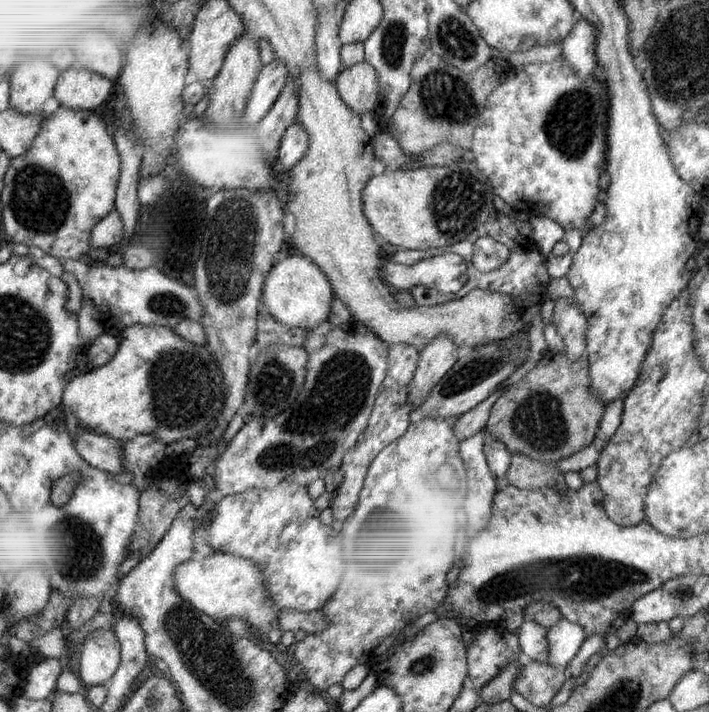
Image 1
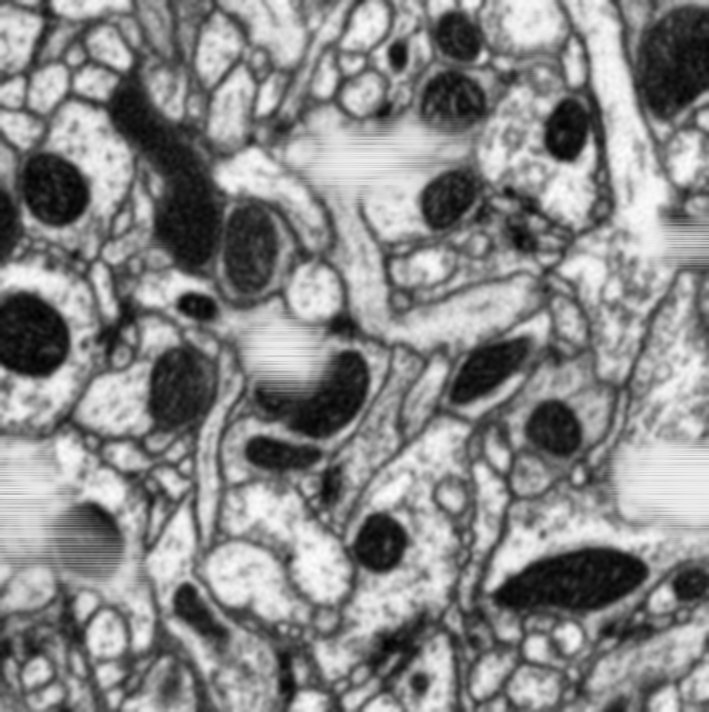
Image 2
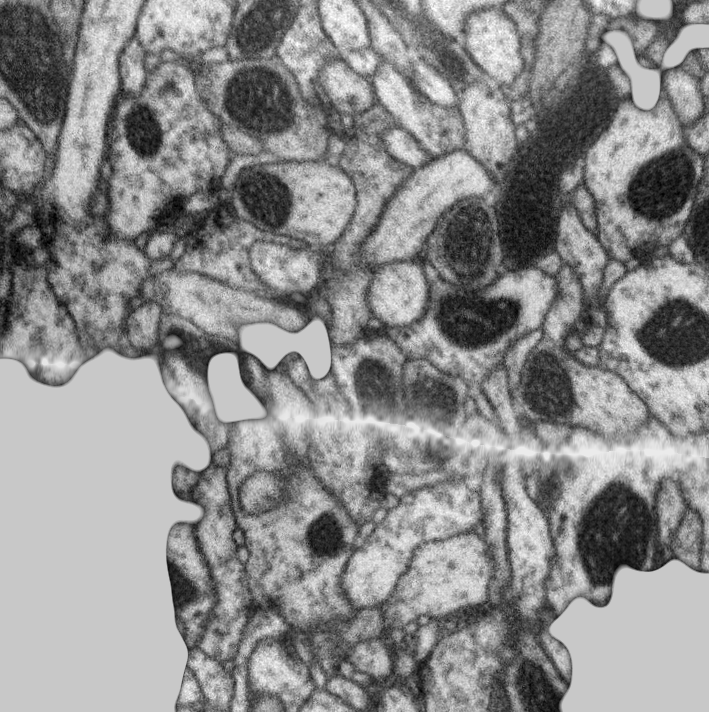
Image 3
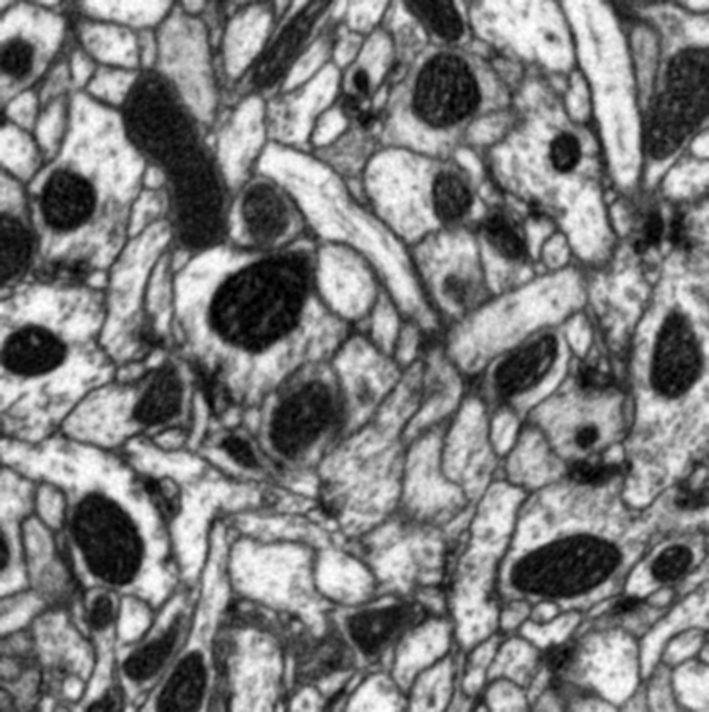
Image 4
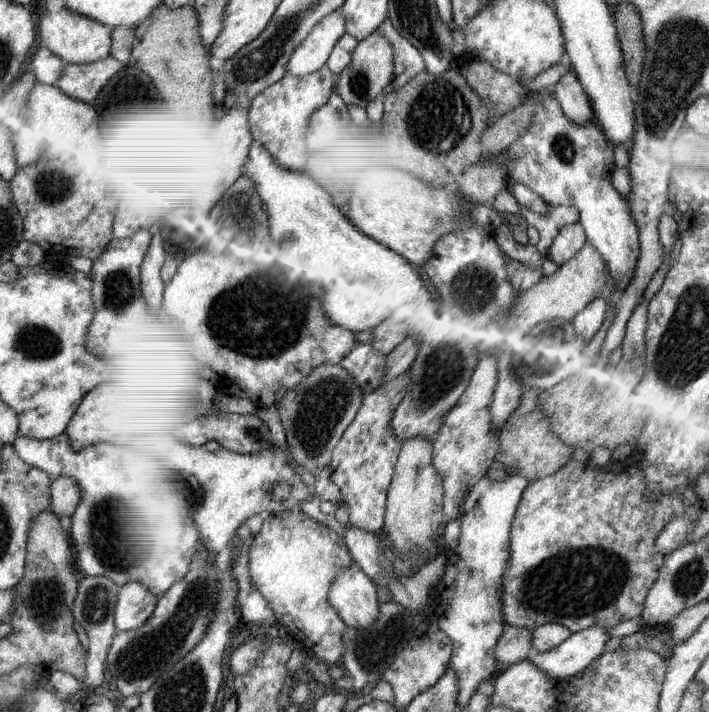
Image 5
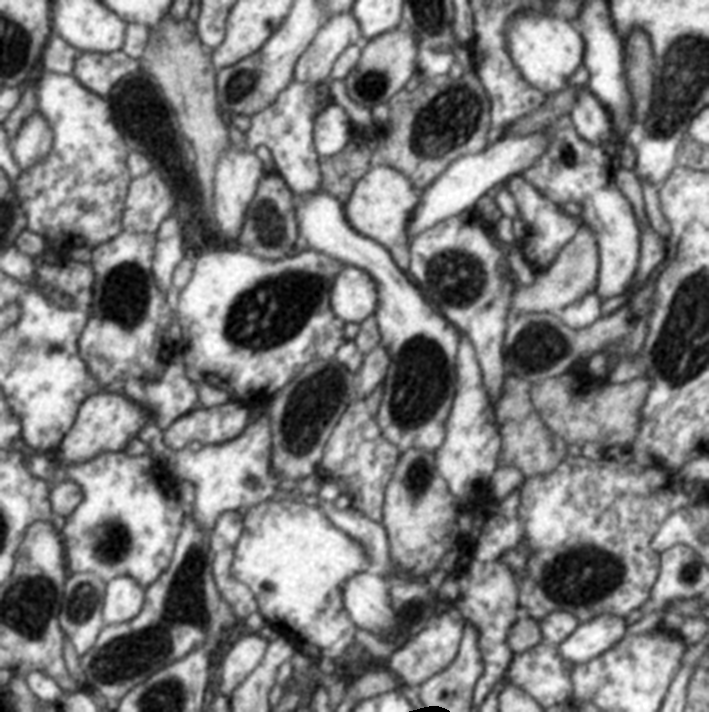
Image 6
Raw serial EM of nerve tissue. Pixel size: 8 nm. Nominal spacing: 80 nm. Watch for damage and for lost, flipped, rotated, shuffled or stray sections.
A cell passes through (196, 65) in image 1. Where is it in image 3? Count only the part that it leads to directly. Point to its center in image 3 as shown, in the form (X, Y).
(491, 43)

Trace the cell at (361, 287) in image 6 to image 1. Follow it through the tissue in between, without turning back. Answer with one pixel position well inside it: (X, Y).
(298, 295)

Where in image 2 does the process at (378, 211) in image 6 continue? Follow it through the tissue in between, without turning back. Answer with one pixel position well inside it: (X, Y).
(404, 205)

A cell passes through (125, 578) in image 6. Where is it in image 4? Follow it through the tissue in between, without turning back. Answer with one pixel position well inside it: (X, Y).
(136, 617)

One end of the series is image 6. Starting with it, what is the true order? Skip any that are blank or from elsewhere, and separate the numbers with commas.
6, 5, 4, 3, 2, 1

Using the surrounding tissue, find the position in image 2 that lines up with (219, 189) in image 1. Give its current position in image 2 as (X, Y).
(231, 197)

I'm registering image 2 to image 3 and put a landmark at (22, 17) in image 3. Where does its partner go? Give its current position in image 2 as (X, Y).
(684, 28)

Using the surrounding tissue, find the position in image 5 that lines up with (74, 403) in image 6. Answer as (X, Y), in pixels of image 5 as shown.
(74, 395)

